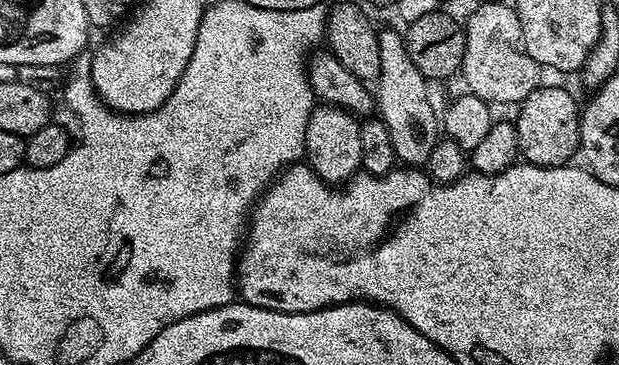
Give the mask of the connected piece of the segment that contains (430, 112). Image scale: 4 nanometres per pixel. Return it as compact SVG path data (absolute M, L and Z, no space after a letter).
M387 28L378 33L380 42L380 76L373 88L377 105L377 116L385 122L389 138L393 142L395 159L403 166L426 165L433 146L441 139L441 120L437 108L431 105L427 93L429 81L424 77L410 57L404 40L404 33L395 28Z

